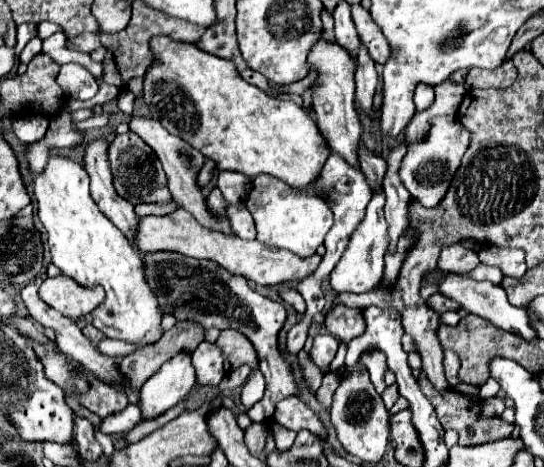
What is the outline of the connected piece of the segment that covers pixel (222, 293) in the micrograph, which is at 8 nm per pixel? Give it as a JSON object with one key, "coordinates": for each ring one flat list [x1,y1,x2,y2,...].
{"coordinates":[[157,251,143,253,143,261,145,279,155,291,155,299,163,315,171,313,177,321,191,319,191,323,199,323,199,327,203,329,235,329,247,335,247,339,251,339,259,357,259,369,267,383,265,397,247,411,251,421,267,423,275,411,275,405,281,399,297,395,297,385,291,375,291,369,277,351,277,333,285,323,285,307,281,303,255,293,249,287,247,279,243,279,241,275,231,275,227,269,219,267,215,261,209,259,199,261,193,257,179,255,175,251]]}

